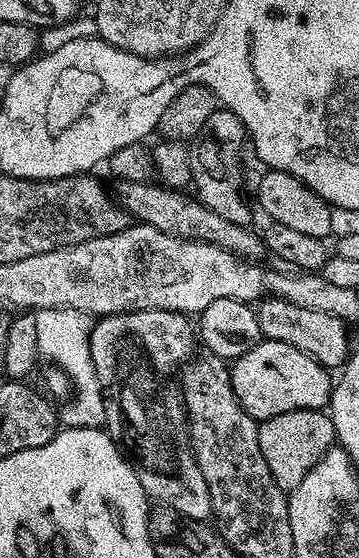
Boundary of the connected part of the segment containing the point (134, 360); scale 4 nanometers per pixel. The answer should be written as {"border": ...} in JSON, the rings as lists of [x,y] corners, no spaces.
{"border":[[[134,310],[131,314],[102,317],[89,333],[91,360],[95,364],[101,395],[105,401],[107,433],[128,458],[139,476],[139,484],[154,503],[169,506],[182,519],[201,524],[213,513],[207,480],[199,472],[193,445],[189,443],[189,423],[178,382],[179,371],[194,355],[195,326],[184,314],[173,310]]]}

